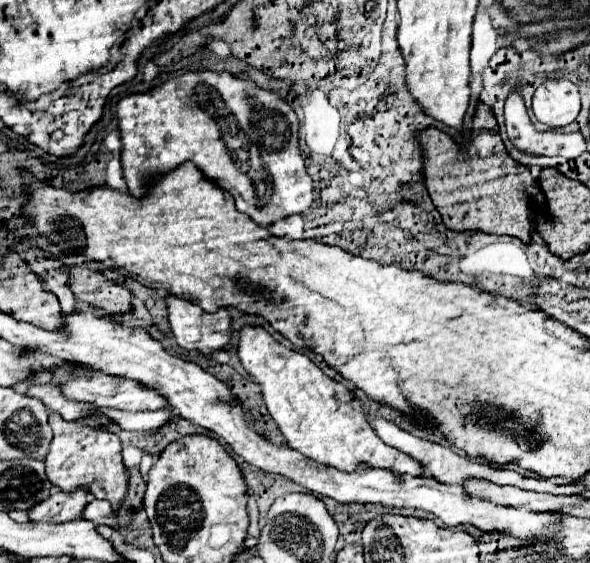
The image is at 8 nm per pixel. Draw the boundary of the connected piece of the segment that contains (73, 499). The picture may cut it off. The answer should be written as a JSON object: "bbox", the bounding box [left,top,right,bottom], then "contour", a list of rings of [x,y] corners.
{"bbox":[29,487,91,523],"contour":[[[79,487],[75,491],[59,491],[51,495],[49,499],[41,501],[29,511],[31,521],[47,521],[47,523],[65,523],[79,519],[83,515],[83,509],[89,503],[91,493],[85,487]]]}

